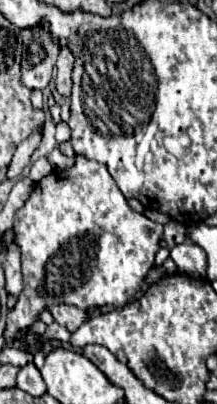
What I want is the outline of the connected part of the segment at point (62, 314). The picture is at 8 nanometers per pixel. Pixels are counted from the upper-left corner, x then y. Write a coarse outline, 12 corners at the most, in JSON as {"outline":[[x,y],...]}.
{"outline":[[71,304],[47,308],[55,322],[75,332],[85,312]]}

